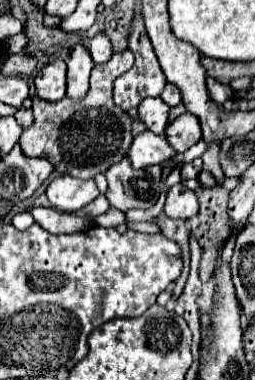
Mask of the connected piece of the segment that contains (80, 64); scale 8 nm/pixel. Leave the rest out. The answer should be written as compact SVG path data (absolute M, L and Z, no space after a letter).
M77 46L67 62L67 96L81 100L89 88L89 74L93 68L91 54L85 46Z

